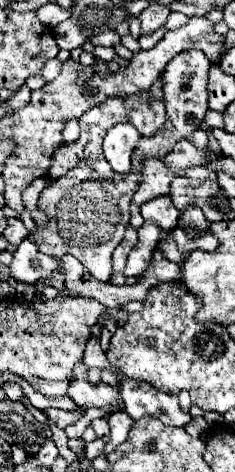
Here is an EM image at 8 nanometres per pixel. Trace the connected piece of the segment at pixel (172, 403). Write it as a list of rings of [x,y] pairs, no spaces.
[[[122,377],[118,379],[118,383],[122,399],[126,403],[126,413],[134,421],[144,415],[158,417],[164,425],[170,427],[184,427],[186,423],[192,421],[192,417],[180,409],[176,395],[160,393],[150,383],[136,381],[130,377]]]

